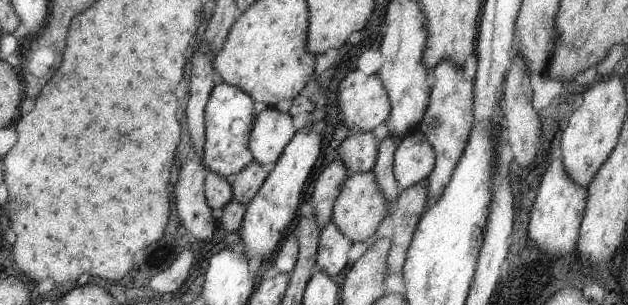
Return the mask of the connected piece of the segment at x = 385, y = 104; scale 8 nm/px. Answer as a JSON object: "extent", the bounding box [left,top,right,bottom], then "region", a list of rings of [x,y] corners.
{"extent":[337,69,392,132],"region":[[[356,69],[349,72],[337,87],[339,109],[343,113],[343,121],[349,130],[364,129],[371,132],[380,123],[385,123],[392,112],[392,102],[388,97],[387,86],[377,74],[365,75]]]}

